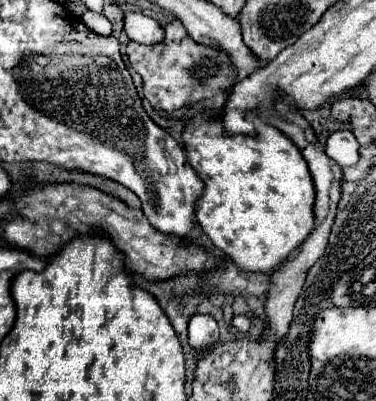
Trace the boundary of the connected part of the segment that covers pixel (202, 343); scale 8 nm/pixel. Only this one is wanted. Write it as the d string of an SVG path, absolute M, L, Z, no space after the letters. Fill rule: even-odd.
M195 313L189 319L187 341L197 351L203 351L203 349L213 347L219 341L219 327L217 327L217 321L213 319L213 315Z

